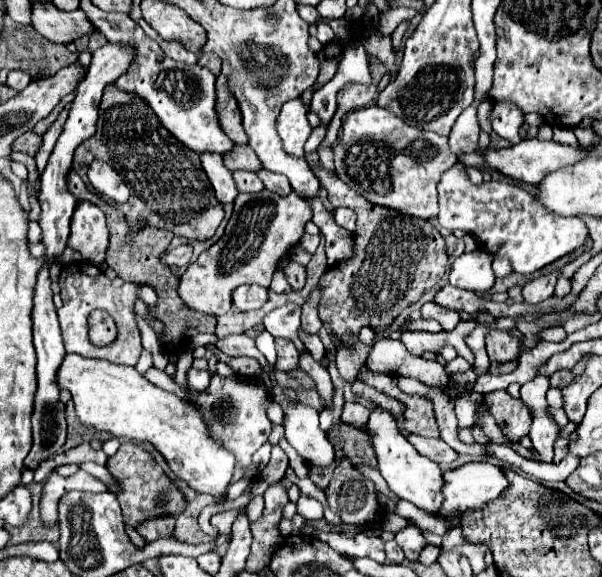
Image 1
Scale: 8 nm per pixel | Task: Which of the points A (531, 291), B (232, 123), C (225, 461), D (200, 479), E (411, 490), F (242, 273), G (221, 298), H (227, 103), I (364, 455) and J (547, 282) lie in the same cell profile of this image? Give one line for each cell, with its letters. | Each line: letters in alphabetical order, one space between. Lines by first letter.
A J
B H
C D
E
F G
I

